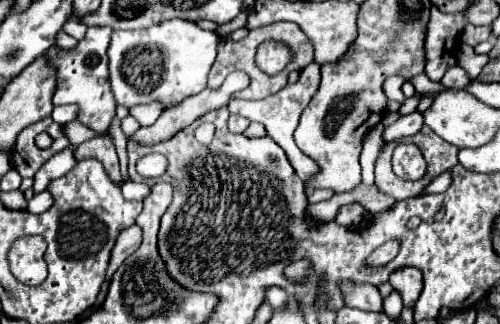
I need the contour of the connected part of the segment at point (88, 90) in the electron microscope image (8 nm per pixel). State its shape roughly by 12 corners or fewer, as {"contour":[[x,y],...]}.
{"contour":[[89,27],[73,49],[51,45],[53,105],[105,133],[115,119],[107,47],[111,29]]}

